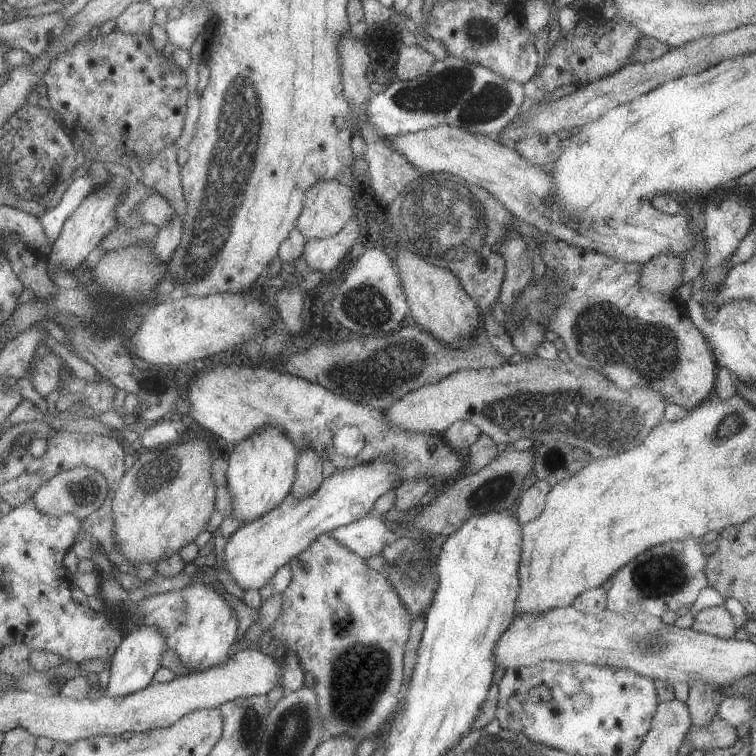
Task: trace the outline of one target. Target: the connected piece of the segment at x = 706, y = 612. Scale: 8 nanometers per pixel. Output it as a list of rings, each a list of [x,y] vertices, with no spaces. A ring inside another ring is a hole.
[[[723,605],[701,609],[690,627],[695,632],[707,633],[722,639],[731,639],[738,629]]]

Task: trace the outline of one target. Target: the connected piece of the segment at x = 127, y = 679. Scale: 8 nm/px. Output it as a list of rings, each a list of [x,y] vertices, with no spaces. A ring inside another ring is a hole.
[[[141,625],[123,636],[108,660],[110,677],[105,695],[123,696],[145,688],[152,682],[155,671],[162,665],[161,659],[165,649],[167,645],[164,634],[155,625]]]

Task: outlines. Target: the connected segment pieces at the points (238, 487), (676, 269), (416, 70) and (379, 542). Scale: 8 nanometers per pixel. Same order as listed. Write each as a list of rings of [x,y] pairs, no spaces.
[[[265,425],[236,442],[226,468],[231,516],[245,524],[275,508],[292,490],[297,454],[296,446],[275,425]]]
[[[661,253],[642,264],[638,284],[652,293],[675,291],[682,282],[682,264],[685,256]]]
[[[406,44],[397,53],[396,77],[399,81],[413,80],[425,74],[435,61],[436,58],[418,44]]]
[[[365,515],[346,525],[335,527],[332,537],[345,548],[348,548],[359,558],[377,555],[386,545],[383,534],[387,527],[383,523],[382,517]]]

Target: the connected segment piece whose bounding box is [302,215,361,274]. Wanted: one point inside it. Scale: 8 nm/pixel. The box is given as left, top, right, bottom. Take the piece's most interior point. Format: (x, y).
(323, 255)

